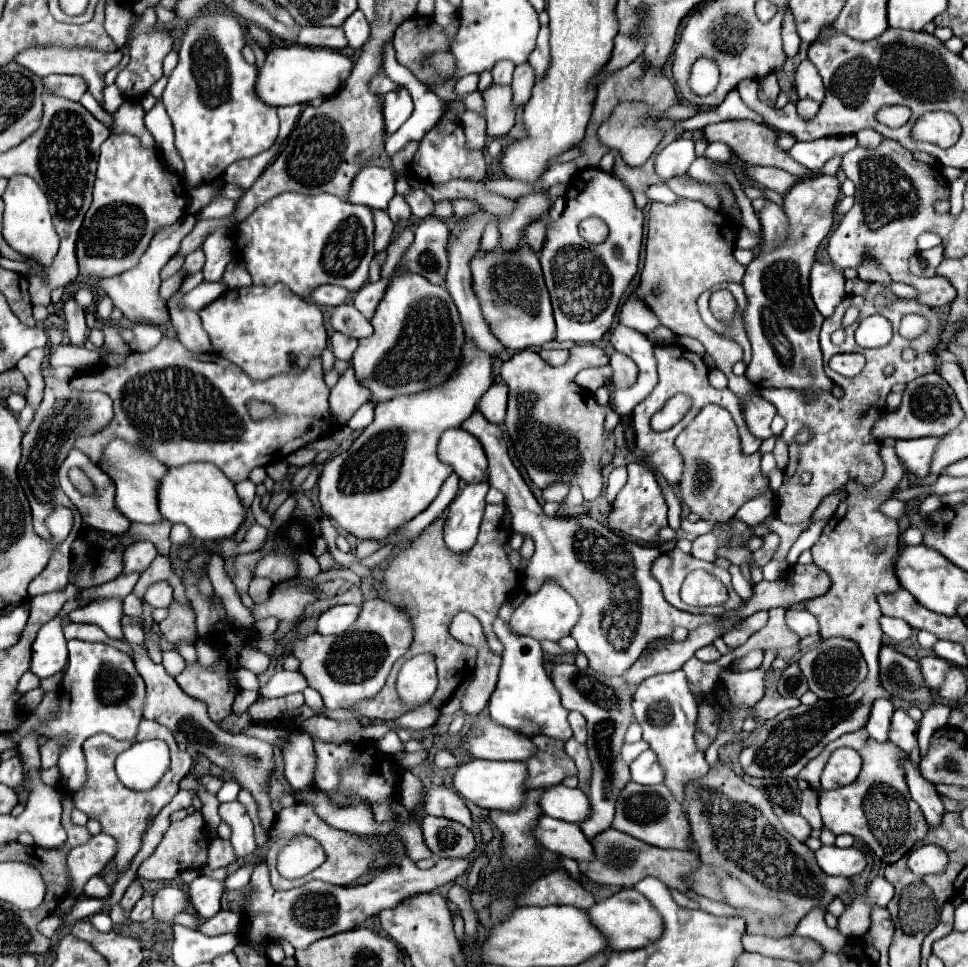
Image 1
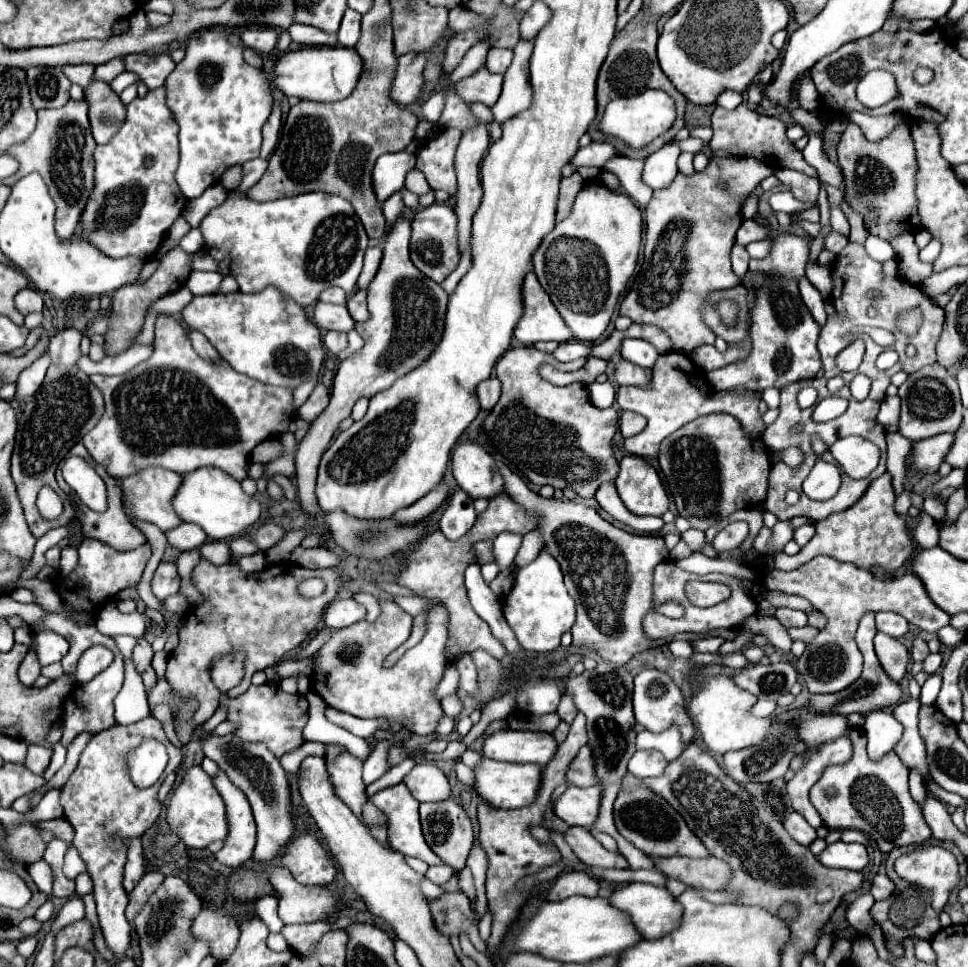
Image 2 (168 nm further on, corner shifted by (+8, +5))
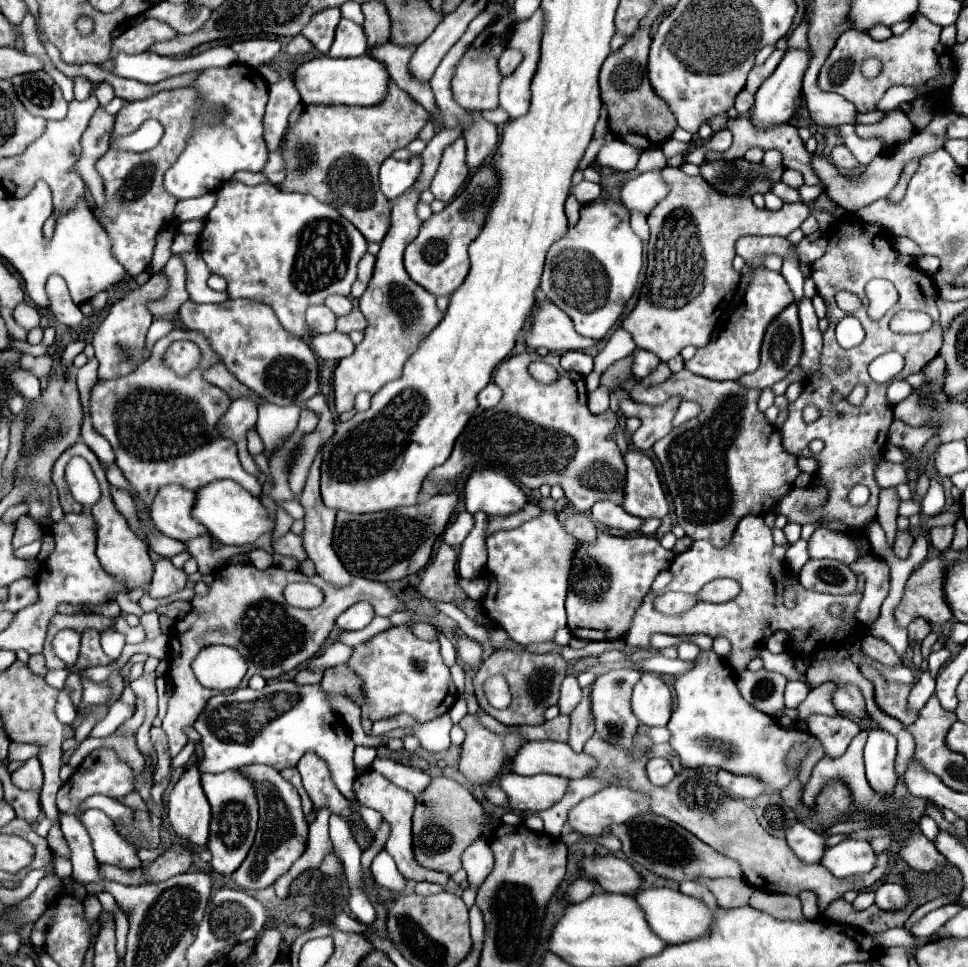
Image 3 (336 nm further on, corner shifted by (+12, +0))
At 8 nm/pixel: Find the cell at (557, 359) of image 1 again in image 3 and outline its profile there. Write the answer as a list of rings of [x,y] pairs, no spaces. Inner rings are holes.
[[[569,350],[561,354],[561,366],[565,370],[575,370],[583,376],[587,376],[593,370],[593,358],[581,350]]]

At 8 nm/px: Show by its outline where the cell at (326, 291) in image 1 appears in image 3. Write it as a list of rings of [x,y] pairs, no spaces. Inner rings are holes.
[[[333,294],[333,296],[329,296],[329,298],[325,300],[325,306],[327,306],[327,308],[331,308],[337,316],[345,316],[347,312],[351,312],[353,302],[351,302],[349,298],[345,298],[345,296]]]

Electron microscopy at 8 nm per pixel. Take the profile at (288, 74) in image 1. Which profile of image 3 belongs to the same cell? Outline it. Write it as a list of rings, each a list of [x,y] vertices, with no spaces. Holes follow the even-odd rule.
[[[369,54],[357,58],[331,58],[331,56],[317,56],[313,60],[303,62],[295,70],[295,88],[301,96],[301,104],[321,104],[321,106],[335,106],[335,104],[351,104],[351,106],[371,106],[383,100],[387,94],[387,80],[389,74],[385,72],[383,64],[373,60]]]

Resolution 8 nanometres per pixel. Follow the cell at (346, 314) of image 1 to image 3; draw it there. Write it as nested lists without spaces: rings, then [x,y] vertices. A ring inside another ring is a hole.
[[[311,306],[307,310],[307,324],[313,334],[323,334],[323,332],[333,332],[335,330],[337,316],[327,308],[327,306]]]

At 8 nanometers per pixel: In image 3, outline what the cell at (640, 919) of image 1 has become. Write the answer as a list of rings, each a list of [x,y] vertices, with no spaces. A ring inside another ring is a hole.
[[[645,888],[639,890],[635,894],[637,904],[641,906],[647,924],[651,926],[651,930],[667,944],[679,944],[679,942],[687,942],[687,940],[697,940],[699,936],[705,936],[705,932],[711,928],[713,918],[711,912],[707,910],[707,906],[703,906],[703,902],[681,894],[679,890],[671,890],[671,888]]]

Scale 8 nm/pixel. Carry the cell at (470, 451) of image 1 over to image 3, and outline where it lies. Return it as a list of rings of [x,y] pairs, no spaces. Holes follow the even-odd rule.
[[[491,468],[473,470],[465,480],[463,496],[467,512],[475,514],[481,510],[491,516],[507,516],[527,502],[527,496],[515,482]]]

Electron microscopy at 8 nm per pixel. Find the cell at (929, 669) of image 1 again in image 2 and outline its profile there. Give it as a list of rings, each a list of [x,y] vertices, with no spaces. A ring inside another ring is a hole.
[[[915,639],[915,641],[913,641],[913,649],[911,649],[911,659],[913,659],[913,661],[923,661],[927,655],[929,655],[927,641]]]

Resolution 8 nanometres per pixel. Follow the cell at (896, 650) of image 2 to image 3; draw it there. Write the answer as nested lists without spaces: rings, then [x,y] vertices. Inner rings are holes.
[[[869,634],[863,636],[861,644],[863,644],[863,652],[865,652],[869,658],[881,662],[881,664],[887,666],[887,668],[895,668],[895,666],[901,666],[901,664],[903,664],[901,658],[897,656],[897,652],[895,652],[887,642],[877,640],[875,636],[869,636]]]

